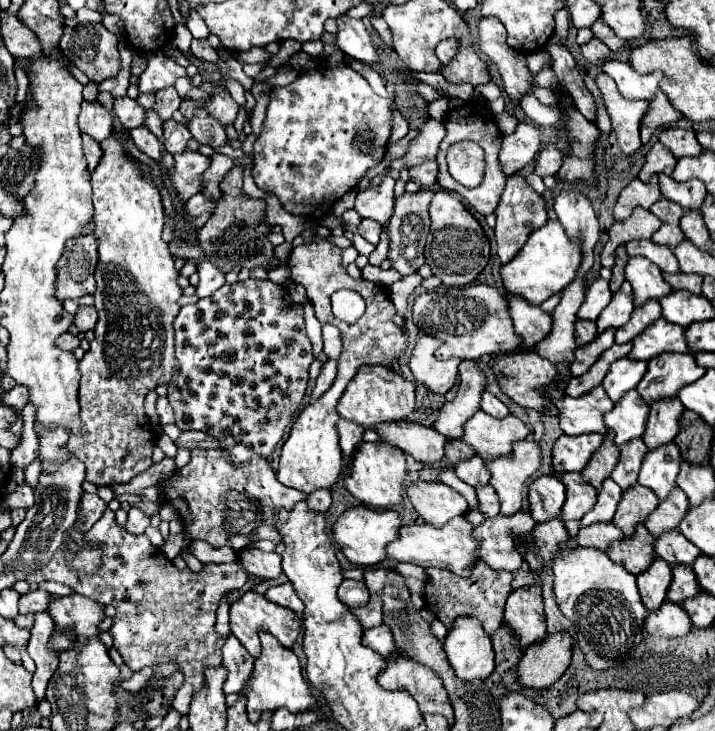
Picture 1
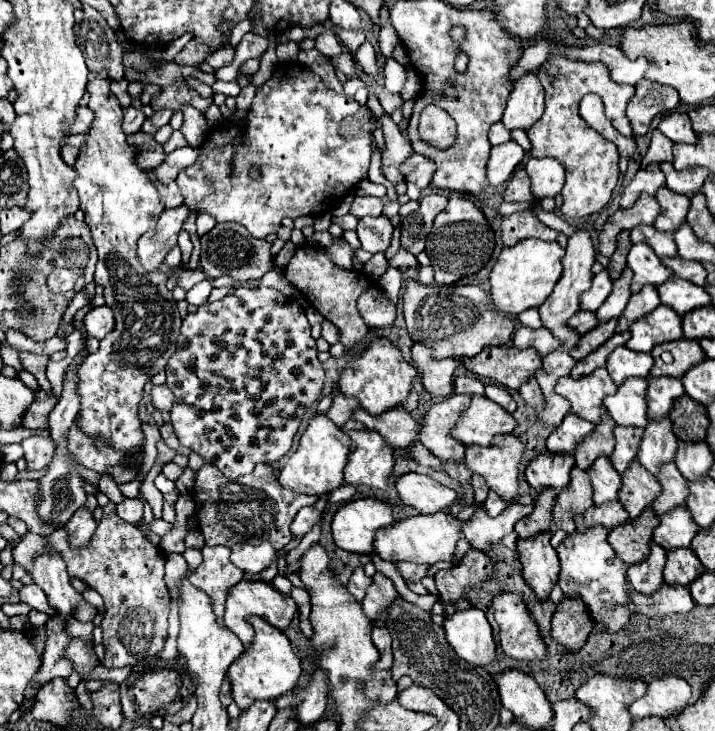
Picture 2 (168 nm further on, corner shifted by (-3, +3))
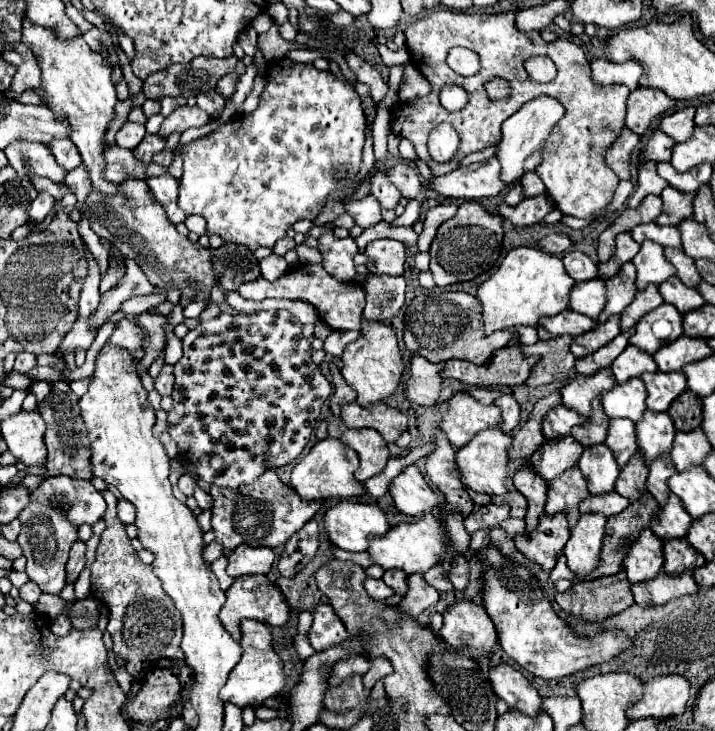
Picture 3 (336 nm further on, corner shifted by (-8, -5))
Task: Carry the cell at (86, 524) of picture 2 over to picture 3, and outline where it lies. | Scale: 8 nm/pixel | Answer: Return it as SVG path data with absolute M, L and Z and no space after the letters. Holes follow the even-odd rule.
M75 540L71 552L69 552L69 562L67 562L67 582L75 582L79 572L85 568L85 552L87 546L83 540Z

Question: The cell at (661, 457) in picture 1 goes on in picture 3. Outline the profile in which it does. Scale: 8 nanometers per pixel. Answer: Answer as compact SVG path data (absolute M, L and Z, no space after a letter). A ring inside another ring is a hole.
M647 410L641 424L635 424L639 450L645 456L645 464L649 466L655 458L671 452L675 426L665 412L651 412Z

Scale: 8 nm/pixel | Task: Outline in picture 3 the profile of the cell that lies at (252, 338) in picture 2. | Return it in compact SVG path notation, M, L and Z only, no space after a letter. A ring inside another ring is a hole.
M263 310L263 312L255 312L255 314L243 314L243 312L221 314L217 318L203 320L197 324L195 330L191 330L183 338L183 358L173 368L175 390L173 390L173 410L167 414L167 432L171 434L171 438L179 446L179 458L193 462L197 466L197 474L201 480L205 480L209 484L225 486L225 488L237 488L243 484L253 484L263 472L277 470L277 468L293 462L303 452L303 448L309 442L309 438L315 430L315 424L319 420L321 406L331 394L331 384L321 374L319 366L311 360L311 340L307 340L301 334L301 330L303 330L303 324L291 312L287 312L287 310L277 310L277 312Z

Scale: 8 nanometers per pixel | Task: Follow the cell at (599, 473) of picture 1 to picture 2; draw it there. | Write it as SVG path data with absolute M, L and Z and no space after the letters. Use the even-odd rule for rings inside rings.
M602 406L602 420L594 426L594 432L582 440L578 446L578 452L574 452L576 466L582 470L588 470L588 466L598 458L598 456L610 456L614 450L614 420L610 418L608 412L604 412Z

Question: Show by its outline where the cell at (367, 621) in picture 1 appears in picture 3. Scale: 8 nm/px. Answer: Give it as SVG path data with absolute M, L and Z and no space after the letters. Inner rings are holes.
M385 570L383 582L389 584L397 596L403 596L407 592L407 574L405 572L395 572L395 570Z

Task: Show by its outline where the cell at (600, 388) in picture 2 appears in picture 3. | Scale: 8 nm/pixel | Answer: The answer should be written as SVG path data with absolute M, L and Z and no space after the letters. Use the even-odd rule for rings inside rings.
M603 368L595 376L579 376L577 374L567 386L561 388L563 406L575 410L583 418L589 418L593 398L601 396L603 392L607 392L615 386L615 376L609 372L611 372L609 368Z

